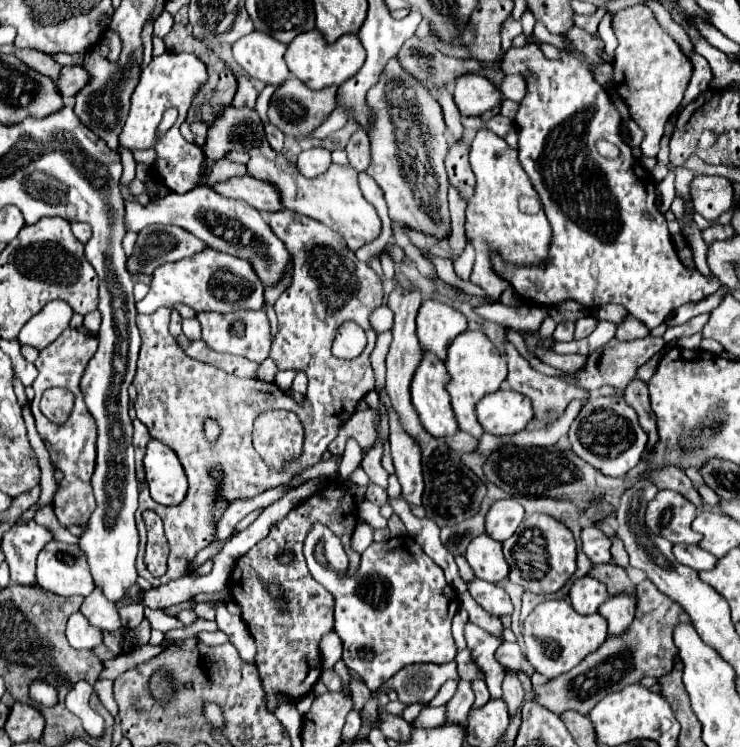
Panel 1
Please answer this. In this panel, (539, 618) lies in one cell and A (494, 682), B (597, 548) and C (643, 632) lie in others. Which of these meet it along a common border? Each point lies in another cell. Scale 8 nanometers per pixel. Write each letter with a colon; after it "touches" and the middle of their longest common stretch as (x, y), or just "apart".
A: apart
B: apart
C: touches (579, 662)

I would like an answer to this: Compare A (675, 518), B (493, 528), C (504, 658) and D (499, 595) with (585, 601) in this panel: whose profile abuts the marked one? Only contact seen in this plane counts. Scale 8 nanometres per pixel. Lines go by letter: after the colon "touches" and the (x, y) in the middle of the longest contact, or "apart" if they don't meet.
A: apart
B: apart
C: apart
D: apart

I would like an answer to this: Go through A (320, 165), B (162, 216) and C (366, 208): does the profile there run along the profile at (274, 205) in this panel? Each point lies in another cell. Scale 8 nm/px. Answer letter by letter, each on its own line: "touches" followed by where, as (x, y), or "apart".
A: apart
B: touches (239, 199)
C: touches (270, 182)

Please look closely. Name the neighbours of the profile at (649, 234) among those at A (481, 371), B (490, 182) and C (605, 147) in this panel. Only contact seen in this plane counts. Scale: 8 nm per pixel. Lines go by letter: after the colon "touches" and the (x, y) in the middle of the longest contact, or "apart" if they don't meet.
A: apart
B: touches (547, 221)
C: touches (609, 142)

